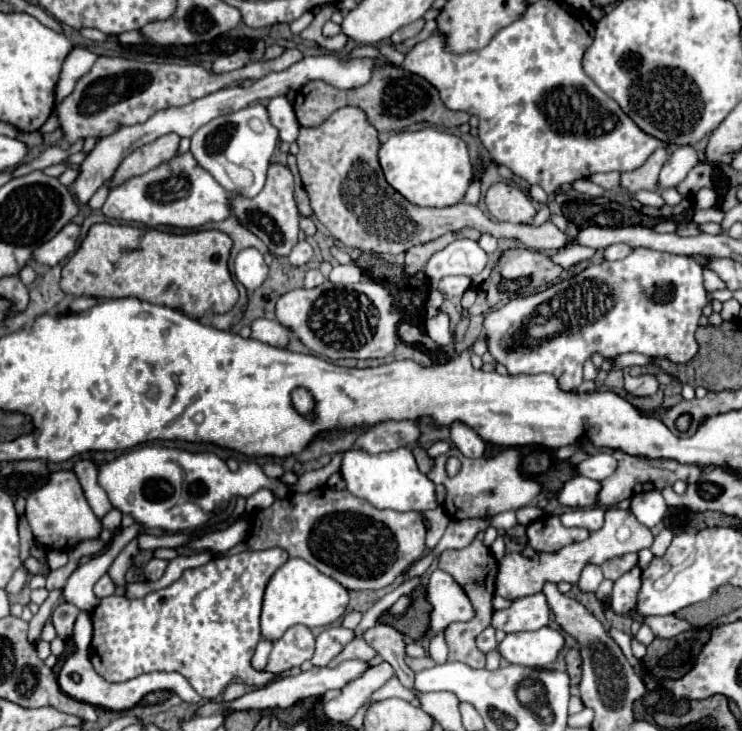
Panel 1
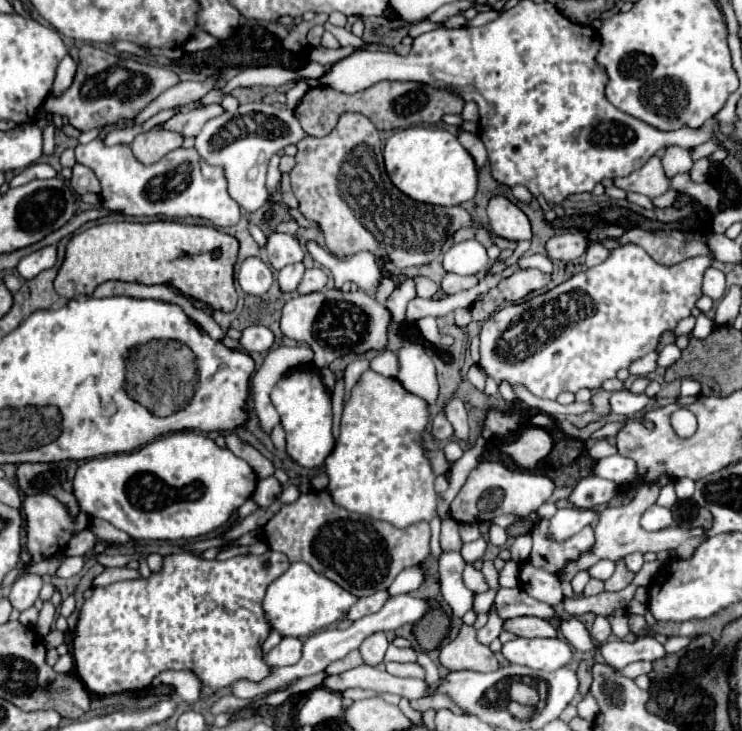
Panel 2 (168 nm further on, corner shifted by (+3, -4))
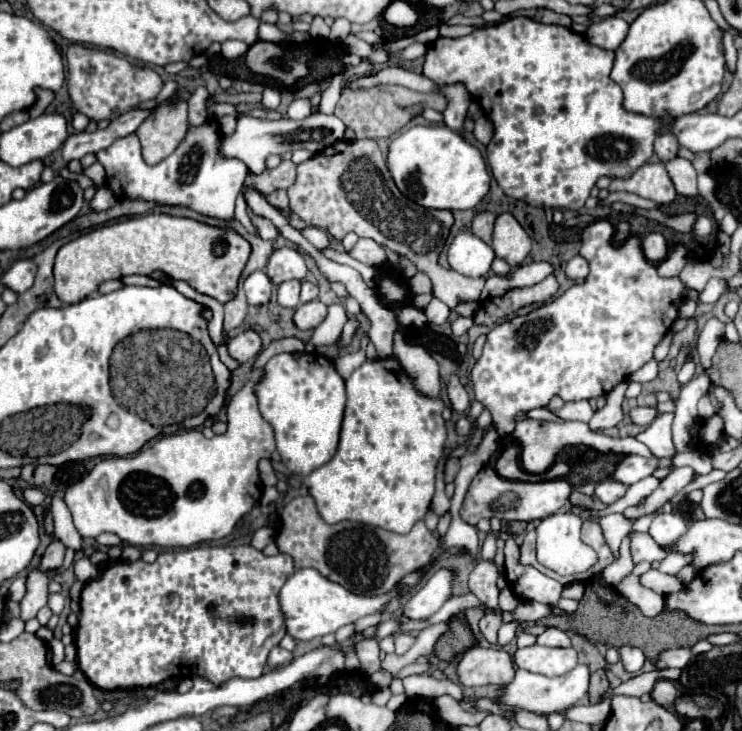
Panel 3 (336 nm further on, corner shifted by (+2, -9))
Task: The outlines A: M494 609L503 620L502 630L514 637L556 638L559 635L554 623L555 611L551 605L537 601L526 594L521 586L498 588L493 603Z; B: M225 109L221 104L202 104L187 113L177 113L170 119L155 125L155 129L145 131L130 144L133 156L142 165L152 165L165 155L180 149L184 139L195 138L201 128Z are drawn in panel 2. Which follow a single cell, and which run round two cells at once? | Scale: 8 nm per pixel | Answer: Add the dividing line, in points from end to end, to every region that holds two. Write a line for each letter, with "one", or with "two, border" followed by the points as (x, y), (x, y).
A: two, border (504, 620), (509, 617), (526, 614), (552, 621)
B: two, border (155, 129), (175, 131), (183, 139)

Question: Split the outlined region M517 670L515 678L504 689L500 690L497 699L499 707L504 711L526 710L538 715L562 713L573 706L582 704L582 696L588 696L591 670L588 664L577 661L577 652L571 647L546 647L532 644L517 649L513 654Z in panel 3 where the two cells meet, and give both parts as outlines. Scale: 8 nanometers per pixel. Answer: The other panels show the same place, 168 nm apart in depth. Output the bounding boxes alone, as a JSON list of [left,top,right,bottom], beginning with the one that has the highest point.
[[513,643,579,677],[497,664,591,715]]

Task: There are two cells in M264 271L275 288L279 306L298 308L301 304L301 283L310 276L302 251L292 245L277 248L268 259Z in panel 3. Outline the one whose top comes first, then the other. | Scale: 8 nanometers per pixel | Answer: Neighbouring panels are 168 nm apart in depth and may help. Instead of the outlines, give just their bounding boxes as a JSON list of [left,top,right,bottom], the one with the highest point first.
[[264,245,310,288],[275,280,301,309]]

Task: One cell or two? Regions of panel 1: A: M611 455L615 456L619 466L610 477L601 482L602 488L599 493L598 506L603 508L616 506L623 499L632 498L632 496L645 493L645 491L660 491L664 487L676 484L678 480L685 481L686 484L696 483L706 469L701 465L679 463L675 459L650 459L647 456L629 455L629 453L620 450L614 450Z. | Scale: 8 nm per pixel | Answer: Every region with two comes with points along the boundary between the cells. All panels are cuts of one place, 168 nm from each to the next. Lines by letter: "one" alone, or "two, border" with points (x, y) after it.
A: one

